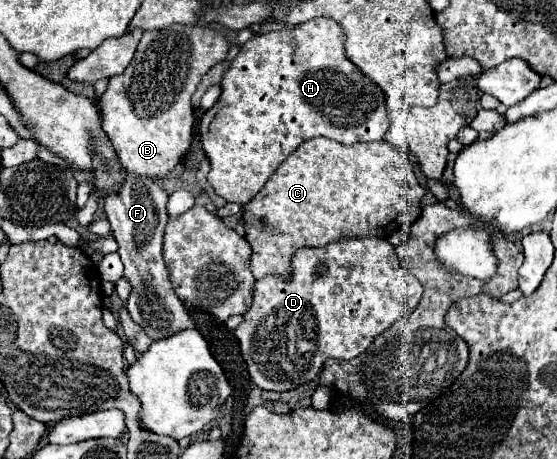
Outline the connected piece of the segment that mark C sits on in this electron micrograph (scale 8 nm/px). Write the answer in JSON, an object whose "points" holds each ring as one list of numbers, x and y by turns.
{"points":[[311,138,303,142,285,162,279,164,275,174,263,186,263,190,243,206,245,238,253,248,251,272,255,278,269,274,289,276,291,254,297,246,327,246,333,240,353,238,353,236,379,236,387,238,391,232,411,226,421,214,421,198,425,190,417,182,413,166,407,154,385,140,381,142,357,142,353,146,343,146,329,138]]}

